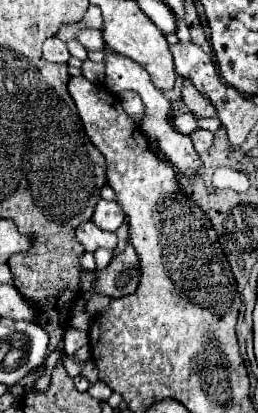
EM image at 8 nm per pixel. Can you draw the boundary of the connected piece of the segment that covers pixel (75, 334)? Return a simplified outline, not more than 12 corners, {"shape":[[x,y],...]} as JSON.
{"shape":[[69,327],[64,335],[66,355],[89,346],[89,332]]}

